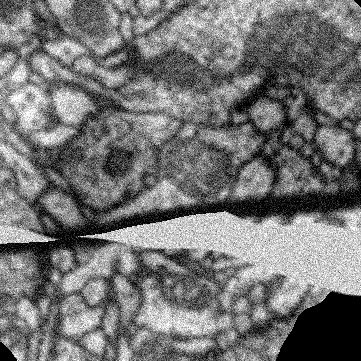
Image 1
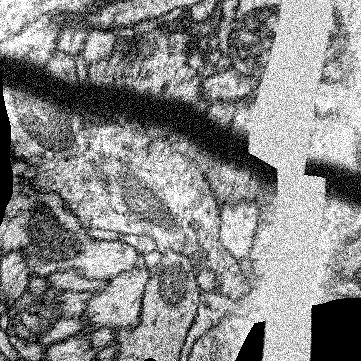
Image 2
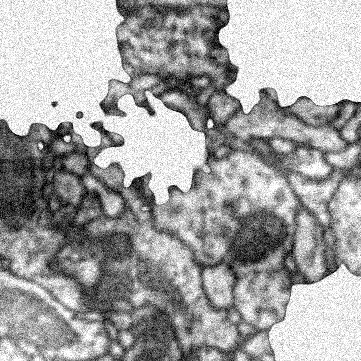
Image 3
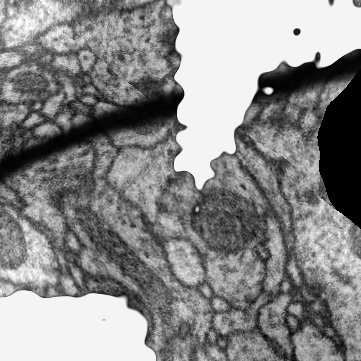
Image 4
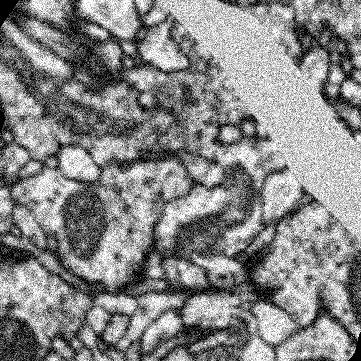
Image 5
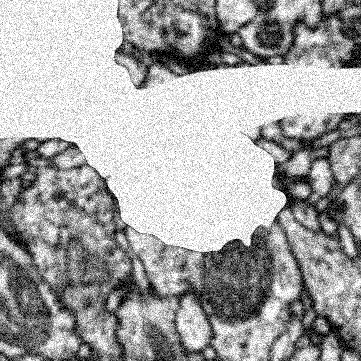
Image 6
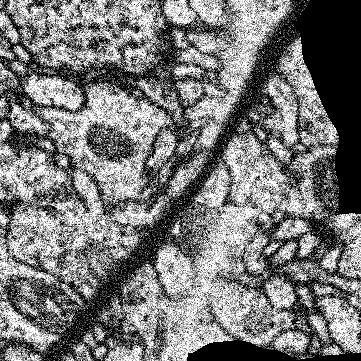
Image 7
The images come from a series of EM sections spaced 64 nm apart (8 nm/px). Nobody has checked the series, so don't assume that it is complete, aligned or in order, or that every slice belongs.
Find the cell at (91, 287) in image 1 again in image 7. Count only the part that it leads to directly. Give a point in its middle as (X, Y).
(206, 108)

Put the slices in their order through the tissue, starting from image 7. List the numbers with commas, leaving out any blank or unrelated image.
7, 6, 5, 4, 3, 2, 1

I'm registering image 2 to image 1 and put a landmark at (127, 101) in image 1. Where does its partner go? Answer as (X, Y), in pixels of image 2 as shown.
(198, 186)

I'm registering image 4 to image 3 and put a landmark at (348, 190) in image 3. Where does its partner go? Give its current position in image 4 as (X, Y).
(264, 137)

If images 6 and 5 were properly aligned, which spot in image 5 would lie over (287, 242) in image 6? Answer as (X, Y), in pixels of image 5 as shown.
(81, 284)

